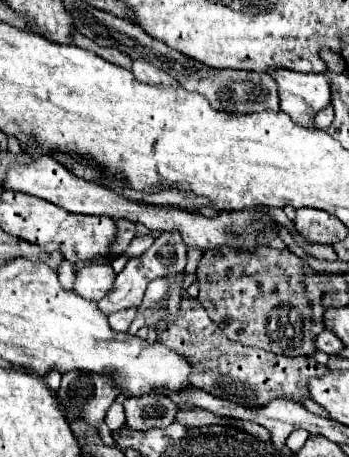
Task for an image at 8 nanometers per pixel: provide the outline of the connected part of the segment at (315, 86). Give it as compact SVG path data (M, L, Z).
M289 69L269 71L279 85L281 111L303 127L313 127L313 117L331 103L331 83L325 73L295 73Z

